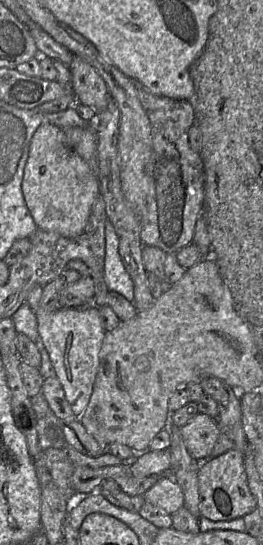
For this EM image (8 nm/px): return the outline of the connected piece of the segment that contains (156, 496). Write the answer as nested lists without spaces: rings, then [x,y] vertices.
[[[161,478],[143,494],[144,501],[172,515],[184,506],[184,494],[175,479]]]

